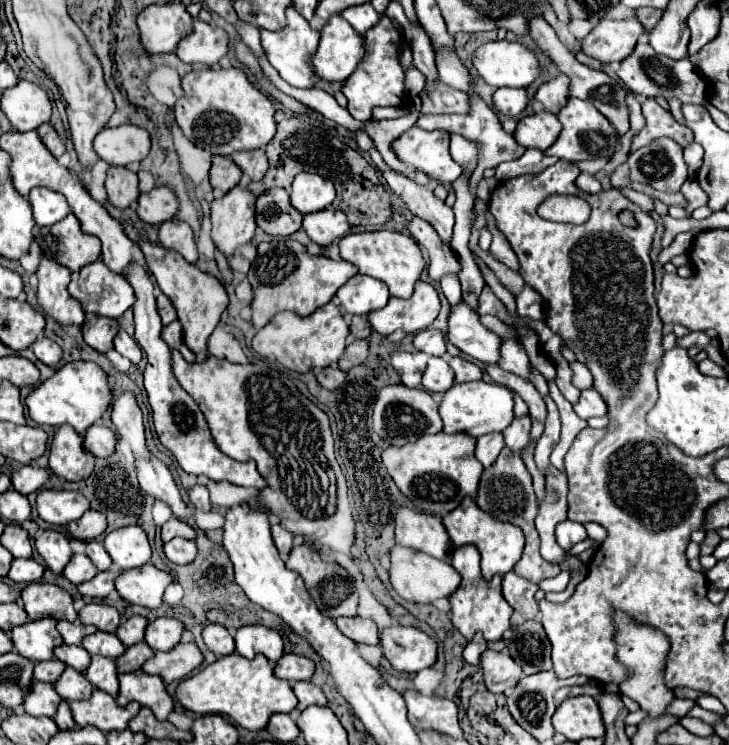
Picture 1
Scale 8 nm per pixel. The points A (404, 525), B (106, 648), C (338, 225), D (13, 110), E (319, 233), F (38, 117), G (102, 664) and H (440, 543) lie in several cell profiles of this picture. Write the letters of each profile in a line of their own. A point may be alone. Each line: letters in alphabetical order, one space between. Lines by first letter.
A H
B
C E
D F
G

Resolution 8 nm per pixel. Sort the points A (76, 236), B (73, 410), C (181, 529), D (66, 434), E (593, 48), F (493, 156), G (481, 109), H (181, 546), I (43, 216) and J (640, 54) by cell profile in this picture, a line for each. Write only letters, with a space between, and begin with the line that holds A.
A
B
C
D
E
F G
H
I
J

